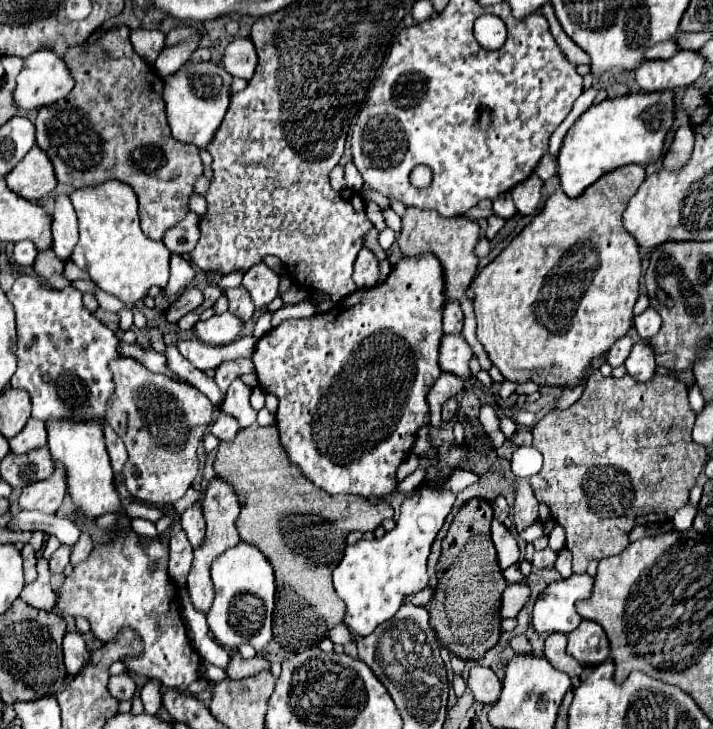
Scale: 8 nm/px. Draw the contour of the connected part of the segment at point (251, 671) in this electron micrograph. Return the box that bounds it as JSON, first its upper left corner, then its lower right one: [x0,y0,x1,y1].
[228,652,270,680]

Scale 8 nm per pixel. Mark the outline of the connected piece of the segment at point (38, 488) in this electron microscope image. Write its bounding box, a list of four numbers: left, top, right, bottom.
[20,464,66,514]

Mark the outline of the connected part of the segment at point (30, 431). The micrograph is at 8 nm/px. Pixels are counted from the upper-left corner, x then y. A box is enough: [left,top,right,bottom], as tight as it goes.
[10,418,46,454]

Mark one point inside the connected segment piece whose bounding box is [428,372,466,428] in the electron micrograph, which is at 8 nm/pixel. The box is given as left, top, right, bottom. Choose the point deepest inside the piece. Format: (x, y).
(448, 386)

